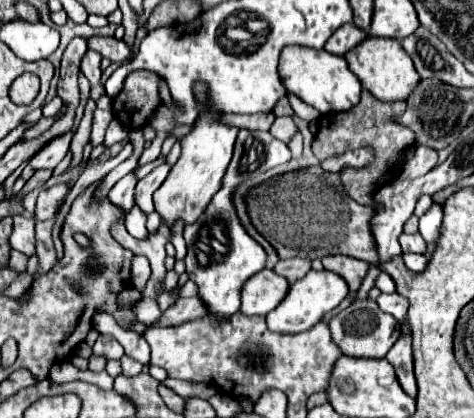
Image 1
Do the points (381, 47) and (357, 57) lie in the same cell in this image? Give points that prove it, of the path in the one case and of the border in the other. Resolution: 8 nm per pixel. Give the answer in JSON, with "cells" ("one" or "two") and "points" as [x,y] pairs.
{"cells":"one","points":[[366,46]]}

